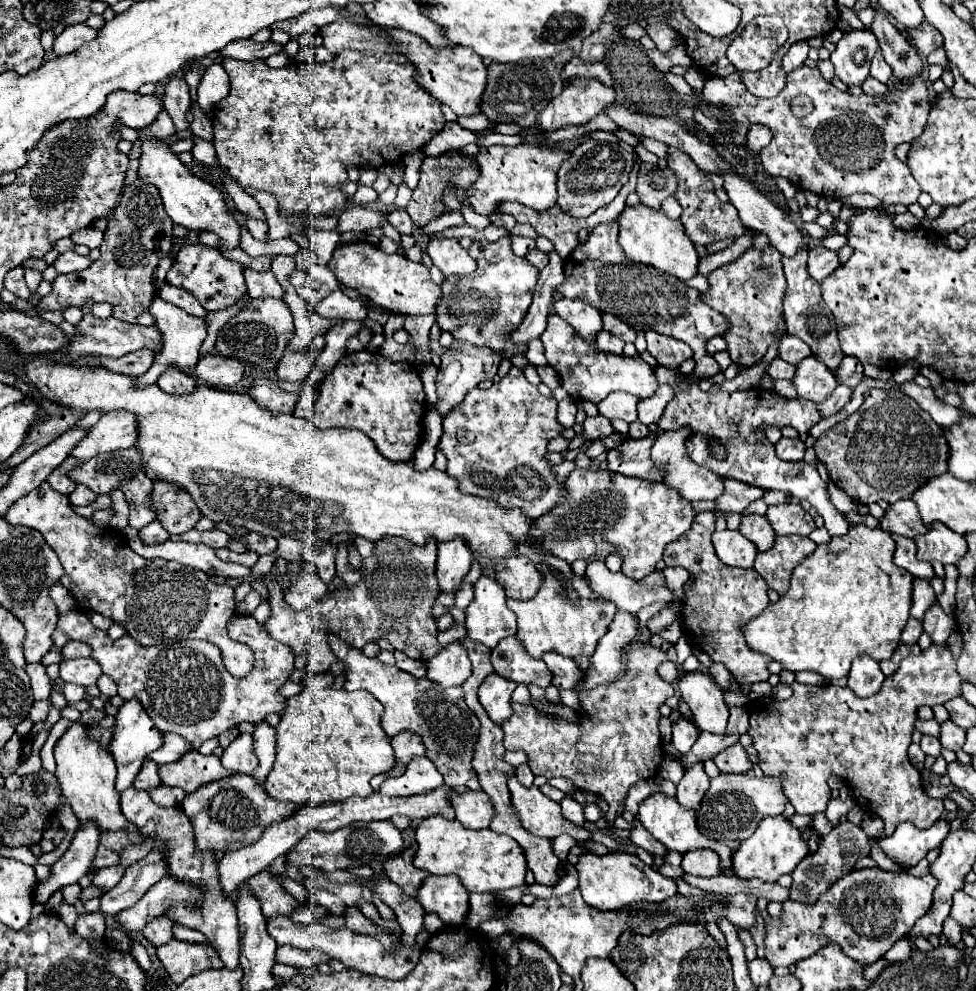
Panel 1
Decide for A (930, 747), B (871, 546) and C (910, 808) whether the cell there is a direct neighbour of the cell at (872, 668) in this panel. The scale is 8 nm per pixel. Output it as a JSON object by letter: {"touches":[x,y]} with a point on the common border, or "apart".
{"A":"apart","B":{"touches":[858,656]},"C":{"touches":[868,696]}}

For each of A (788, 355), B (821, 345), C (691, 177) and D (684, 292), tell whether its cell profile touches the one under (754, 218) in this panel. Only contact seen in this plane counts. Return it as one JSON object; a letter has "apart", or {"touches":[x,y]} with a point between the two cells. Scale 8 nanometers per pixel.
{"A":"apart","B":{"touches":[795,253]},"C":{"touches":[739,216]},"D":"apart"}

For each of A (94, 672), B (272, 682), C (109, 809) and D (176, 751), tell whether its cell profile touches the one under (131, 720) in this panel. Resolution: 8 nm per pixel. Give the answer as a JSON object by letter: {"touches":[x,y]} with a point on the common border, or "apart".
{"A":"apart","B":{"touches":[146,712]},"C":{"touches":[116,771]},"D":{"touches":[159,747]}}

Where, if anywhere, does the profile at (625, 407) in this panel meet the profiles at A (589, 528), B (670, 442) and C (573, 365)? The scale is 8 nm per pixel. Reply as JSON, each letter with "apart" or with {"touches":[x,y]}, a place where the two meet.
{"A":"apart","B":"apart","C":{"touches":[619,391]}}

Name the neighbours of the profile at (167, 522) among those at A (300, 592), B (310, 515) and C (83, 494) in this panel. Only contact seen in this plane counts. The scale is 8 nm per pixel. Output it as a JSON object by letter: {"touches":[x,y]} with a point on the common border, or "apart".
{"A":"apart","B":{"touches":[185,490]},"C":"apart"}

